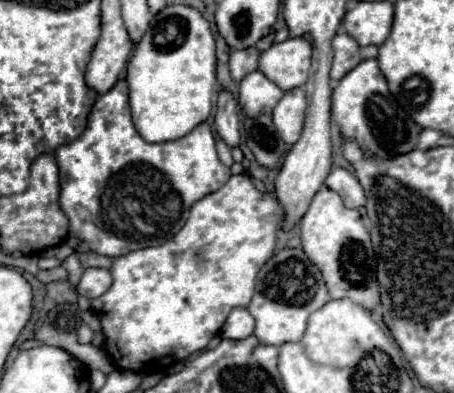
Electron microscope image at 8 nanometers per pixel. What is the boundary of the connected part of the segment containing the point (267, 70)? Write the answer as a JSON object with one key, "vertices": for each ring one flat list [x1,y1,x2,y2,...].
{"vertices":[[287,38,285,42,273,44,269,50,261,52,261,56,259,56,259,70,271,82,279,84,279,88,283,88,283,90,291,90,291,88,305,84,309,66,311,66,311,42,305,38]]}

